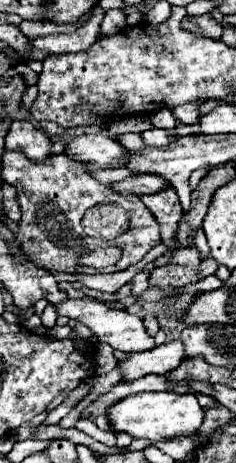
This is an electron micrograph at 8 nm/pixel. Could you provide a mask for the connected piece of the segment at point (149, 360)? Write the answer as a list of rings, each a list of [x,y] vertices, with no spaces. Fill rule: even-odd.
[[[175,339],[171,343],[153,347],[143,353],[129,353],[123,361],[117,365],[123,369],[123,379],[135,381],[145,375],[165,375],[179,367],[179,363],[185,359],[185,345],[181,339]]]

